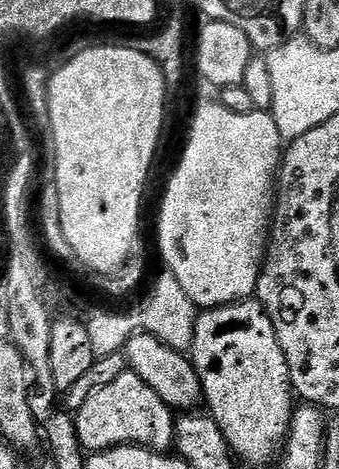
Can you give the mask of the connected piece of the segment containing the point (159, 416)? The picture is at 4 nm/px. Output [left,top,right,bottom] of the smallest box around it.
[75,372,174,451]

